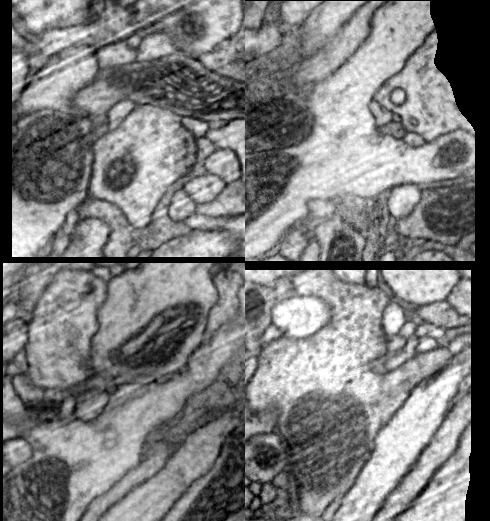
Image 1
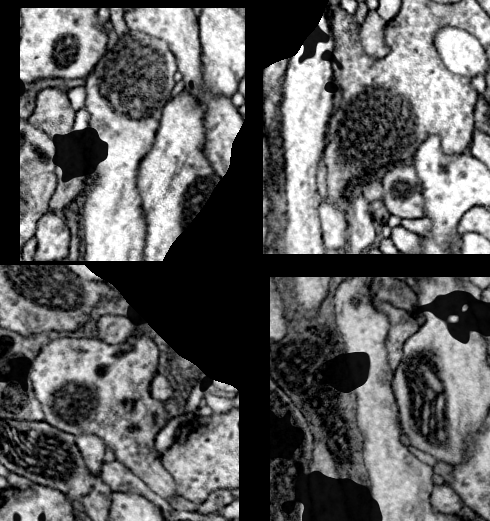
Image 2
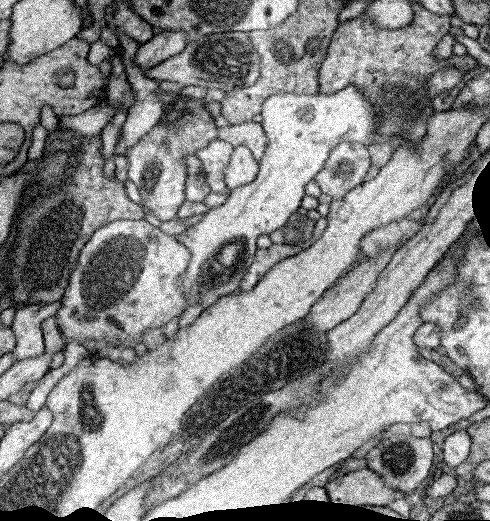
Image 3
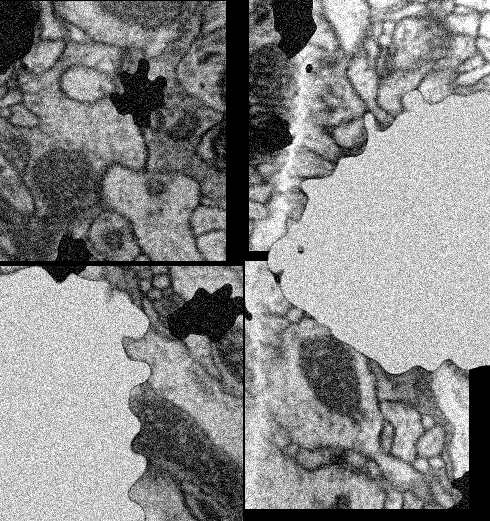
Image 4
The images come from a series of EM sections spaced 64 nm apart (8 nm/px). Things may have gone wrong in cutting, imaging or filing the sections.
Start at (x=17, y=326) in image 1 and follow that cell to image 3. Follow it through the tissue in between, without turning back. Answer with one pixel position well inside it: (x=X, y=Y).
(x=27, y=328)

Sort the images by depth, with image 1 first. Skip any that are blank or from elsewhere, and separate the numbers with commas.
1, 2, 4, 3

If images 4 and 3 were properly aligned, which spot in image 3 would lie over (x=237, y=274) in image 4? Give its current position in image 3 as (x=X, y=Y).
(x=234, y=188)

